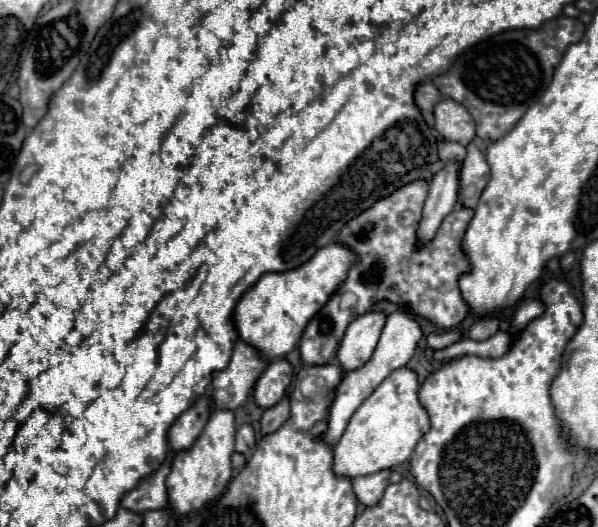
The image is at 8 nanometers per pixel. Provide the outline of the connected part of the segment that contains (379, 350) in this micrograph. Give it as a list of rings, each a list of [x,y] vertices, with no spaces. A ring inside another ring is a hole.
[[[399,310],[399,312],[393,312],[389,314],[387,318],[387,324],[381,332],[381,338],[379,338],[379,344],[371,356],[371,360],[367,364],[363,364],[359,370],[353,370],[353,372],[347,372],[345,378],[341,380],[339,388],[337,388],[337,394],[335,394],[335,402],[331,406],[331,414],[329,414],[329,428],[325,432],[325,442],[329,442],[331,446],[335,446],[351,418],[351,414],[361,406],[361,402],[397,368],[405,366],[411,356],[415,354],[415,348],[419,344],[419,340],[423,338],[423,330],[421,330],[421,324],[407,312],[407,310]]]

